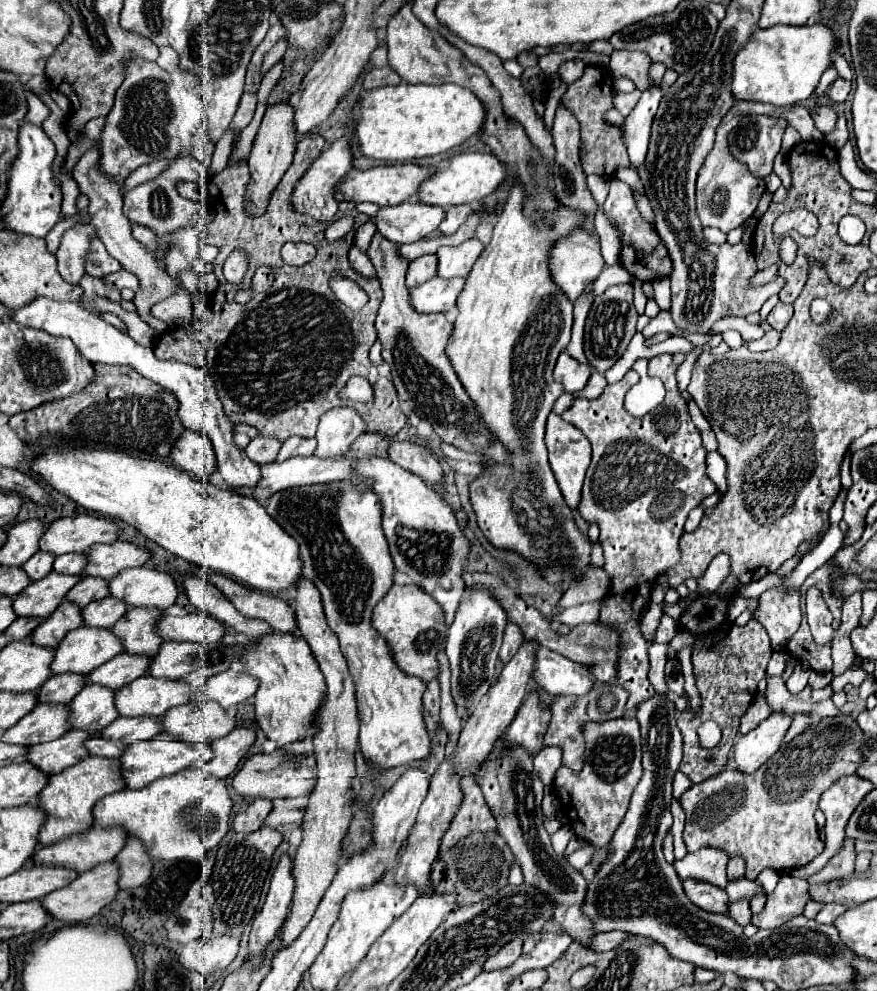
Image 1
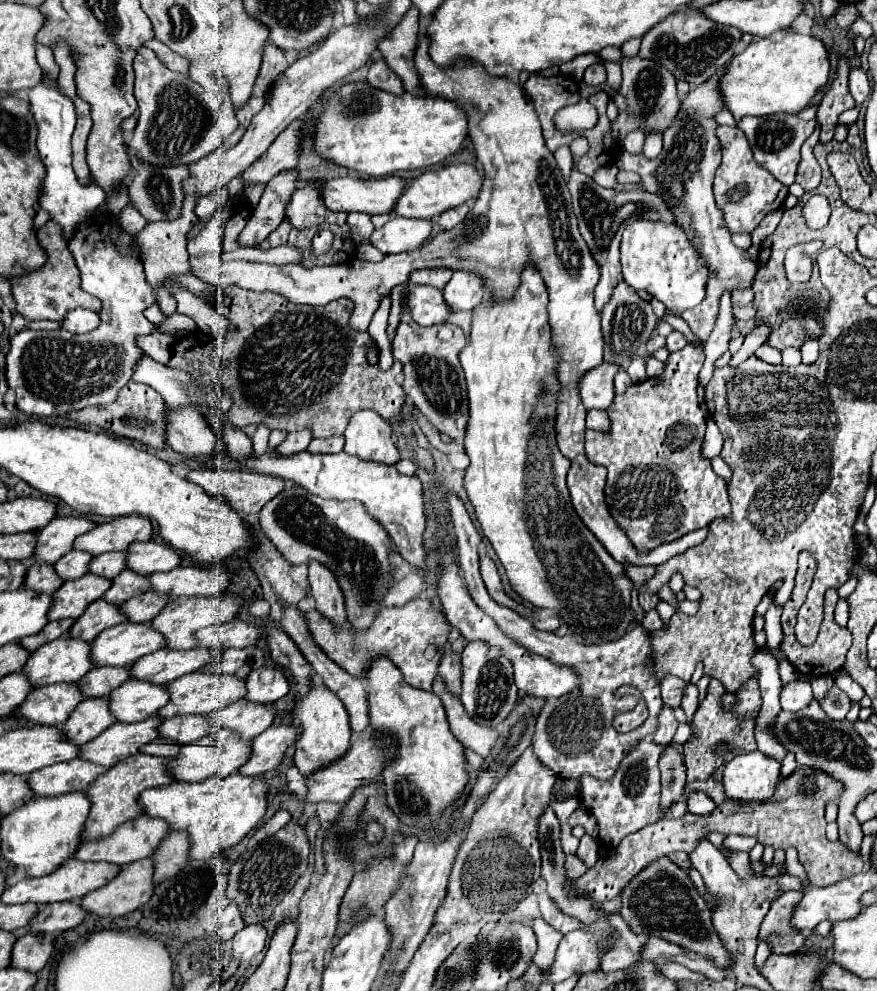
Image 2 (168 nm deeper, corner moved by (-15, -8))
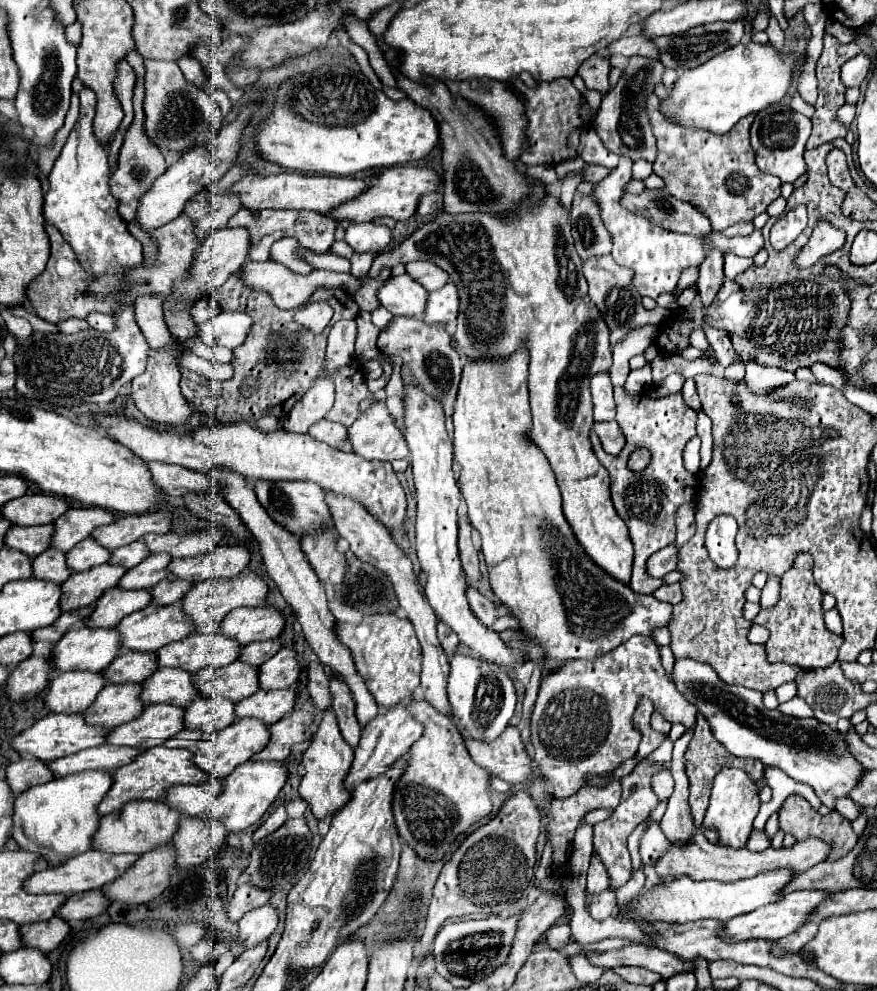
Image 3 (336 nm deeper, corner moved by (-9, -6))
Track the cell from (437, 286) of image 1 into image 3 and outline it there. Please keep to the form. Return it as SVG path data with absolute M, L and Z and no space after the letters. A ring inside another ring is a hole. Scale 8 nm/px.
M398 275L384 281L378 291L378 301L392 313L404 317L422 317L422 307L426 307L426 289L414 283L410 275Z

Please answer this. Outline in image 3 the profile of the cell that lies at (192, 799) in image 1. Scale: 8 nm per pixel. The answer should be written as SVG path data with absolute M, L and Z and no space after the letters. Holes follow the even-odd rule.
M246 761L238 765L230 777L224 779L224 791L220 795L212 795L208 783L204 785L178 785L170 789L164 803L182 811L184 815L200 817L200 819L220 819L230 827L232 833L242 831L262 819L262 815L270 809L278 793L288 781L288 769L280 761Z

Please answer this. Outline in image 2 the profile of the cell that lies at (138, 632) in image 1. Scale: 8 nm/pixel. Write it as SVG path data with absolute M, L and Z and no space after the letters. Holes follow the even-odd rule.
M218 595L218 597L178 597L176 601L168 601L168 605L150 621L150 627L158 633L164 635L166 647L174 651L184 651L192 649L196 645L194 631L214 625L218 621L230 621L240 609L240 599L238 597L228 597L228 595Z

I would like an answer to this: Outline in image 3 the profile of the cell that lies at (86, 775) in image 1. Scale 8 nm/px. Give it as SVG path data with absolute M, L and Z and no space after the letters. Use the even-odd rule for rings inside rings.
M152 747L152 749L146 749L142 755L138 755L134 763L114 771L114 783L108 795L98 805L98 813L108 815L110 811L118 811L118 807L126 805L132 799L164 799L166 791L174 785L198 785L198 783L206 783L208 779L210 775L194 765L192 751Z

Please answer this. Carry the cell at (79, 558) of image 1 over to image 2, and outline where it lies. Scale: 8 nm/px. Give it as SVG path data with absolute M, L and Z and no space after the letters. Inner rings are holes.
M118 551L118 553L104 553L104 555L98 555L90 561L88 569L90 573L96 573L100 577L108 577L108 579L114 579L122 569L124 569L124 551Z

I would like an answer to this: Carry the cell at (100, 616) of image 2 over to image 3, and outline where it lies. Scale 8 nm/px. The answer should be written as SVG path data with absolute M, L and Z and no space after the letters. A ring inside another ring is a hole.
M114 587L96 601L96 609L86 619L86 625L88 627L116 627L126 615L148 607L150 601L152 601L152 595L146 589L126 591L126 589Z

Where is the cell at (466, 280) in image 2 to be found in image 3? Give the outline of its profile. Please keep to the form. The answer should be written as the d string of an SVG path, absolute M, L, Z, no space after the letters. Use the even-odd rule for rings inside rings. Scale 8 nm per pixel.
M448 283L446 287L434 291L428 295L426 309L424 309L424 323L448 323L454 321L458 315L458 293L454 283Z

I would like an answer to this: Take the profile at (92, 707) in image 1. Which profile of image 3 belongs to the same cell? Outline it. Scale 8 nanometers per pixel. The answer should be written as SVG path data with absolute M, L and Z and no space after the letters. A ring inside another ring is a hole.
M160 667L148 681L144 681L144 703L170 703L178 707L188 707L198 699L198 691L192 683L194 673L184 669Z

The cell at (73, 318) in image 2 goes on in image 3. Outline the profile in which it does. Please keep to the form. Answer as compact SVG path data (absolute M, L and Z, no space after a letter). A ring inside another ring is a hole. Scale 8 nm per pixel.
M94 313L94 315L88 315L86 321L98 329L98 331L112 331L114 329L114 317L112 315L104 315L104 313Z

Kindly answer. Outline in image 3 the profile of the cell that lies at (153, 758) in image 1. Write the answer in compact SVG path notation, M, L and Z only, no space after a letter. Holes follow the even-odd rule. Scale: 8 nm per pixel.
M244 717L238 719L236 723L232 723L230 727L220 731L220 739L206 745L206 743L198 743L198 751L194 753L194 763L198 767L202 767L202 771L212 773L214 777L228 777L238 765L250 761L252 755L256 755L258 751L262 751L270 741L270 729L260 721L260 719L252 719L252 717Z

